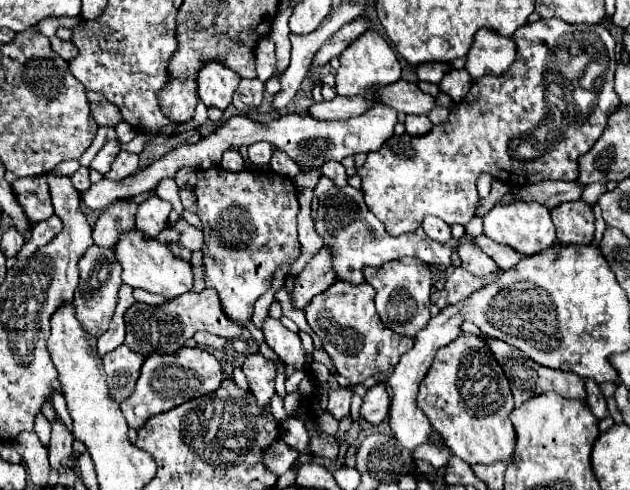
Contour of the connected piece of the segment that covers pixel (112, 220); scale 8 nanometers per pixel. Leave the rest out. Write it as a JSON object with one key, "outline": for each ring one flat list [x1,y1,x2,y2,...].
{"outline":[[122,200,108,206,108,210,102,212,94,226,94,242,114,250,116,238,120,238,120,234,126,234,128,230,134,230,136,208,138,208,136,204]]}

